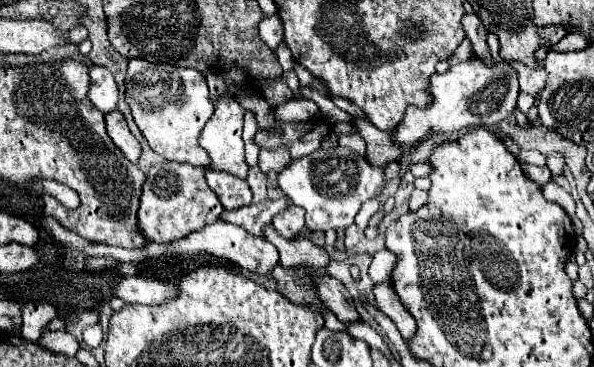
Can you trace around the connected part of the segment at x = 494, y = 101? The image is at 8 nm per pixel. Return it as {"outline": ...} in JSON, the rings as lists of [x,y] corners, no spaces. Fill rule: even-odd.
{"outline":[[[469,59],[465,63],[457,63],[445,75],[431,75],[427,93],[431,95],[431,103],[425,107],[409,105],[405,117],[391,133],[391,141],[399,145],[401,153],[411,153],[421,141],[431,135],[451,135],[463,127],[471,125],[493,125],[511,115],[517,105],[517,71],[507,63],[495,63],[495,69],[483,69],[479,61]]]}

